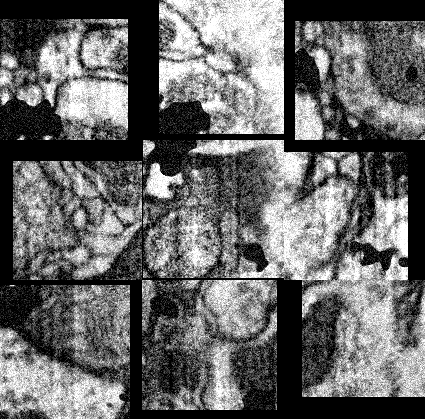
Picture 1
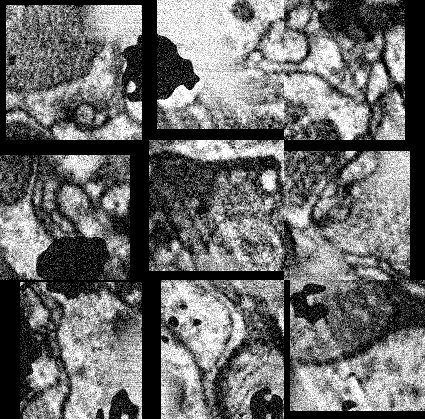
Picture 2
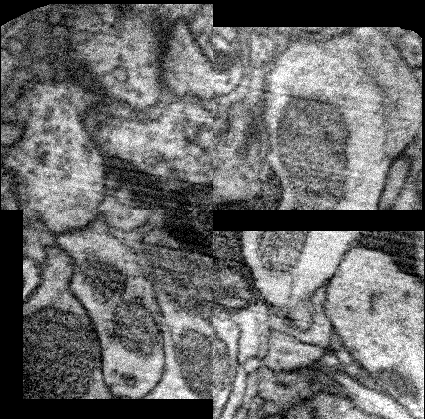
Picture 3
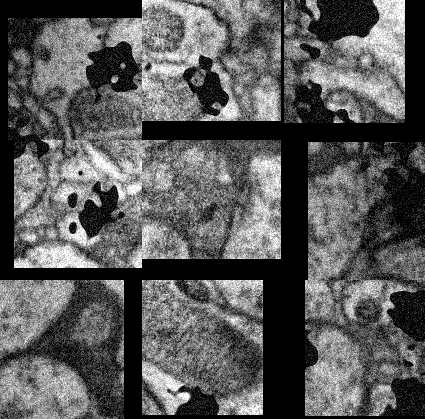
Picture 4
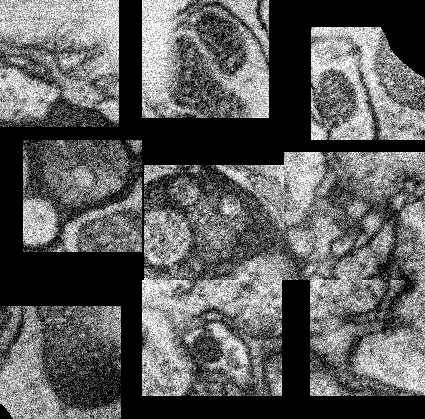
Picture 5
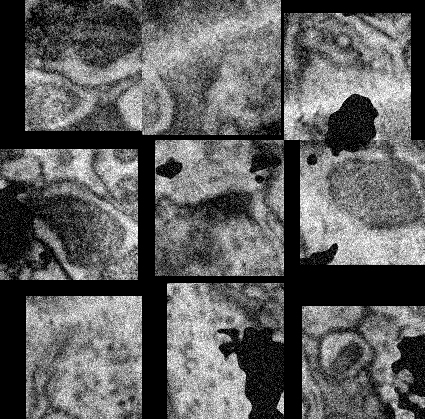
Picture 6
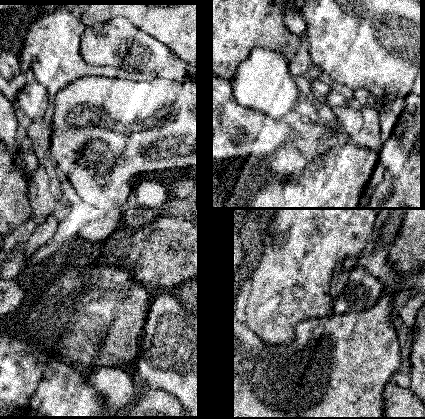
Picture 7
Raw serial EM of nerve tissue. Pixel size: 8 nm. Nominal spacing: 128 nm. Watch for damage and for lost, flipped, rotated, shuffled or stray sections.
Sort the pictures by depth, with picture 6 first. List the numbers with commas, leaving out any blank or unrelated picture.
6, 3, 4, 5, 7, 1, 2

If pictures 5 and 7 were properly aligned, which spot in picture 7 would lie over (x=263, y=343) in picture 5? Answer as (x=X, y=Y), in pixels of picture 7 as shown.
(x=391, y=255)

